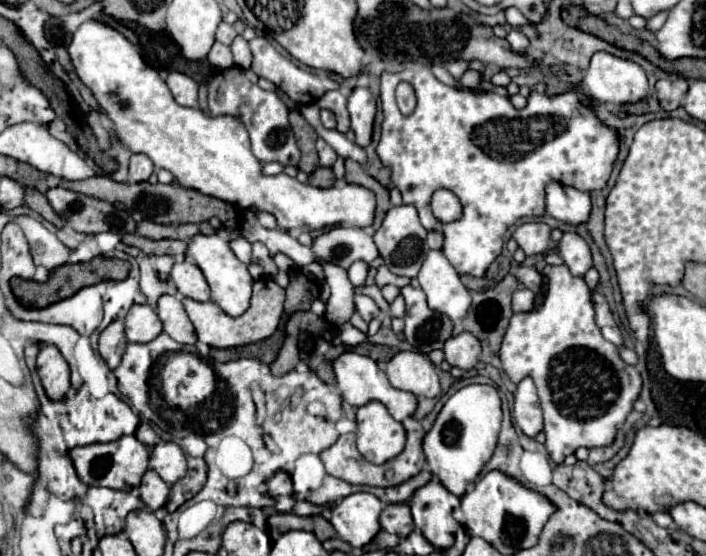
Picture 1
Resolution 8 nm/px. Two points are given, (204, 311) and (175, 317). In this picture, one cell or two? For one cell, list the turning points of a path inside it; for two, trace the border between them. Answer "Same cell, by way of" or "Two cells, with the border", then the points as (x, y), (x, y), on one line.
Two cells, with the border (182, 300), (185, 312), (187, 313), (189, 320), (191, 320), (192, 325), (195, 327), (195, 332), (197, 333), (198, 338), (198, 344)

